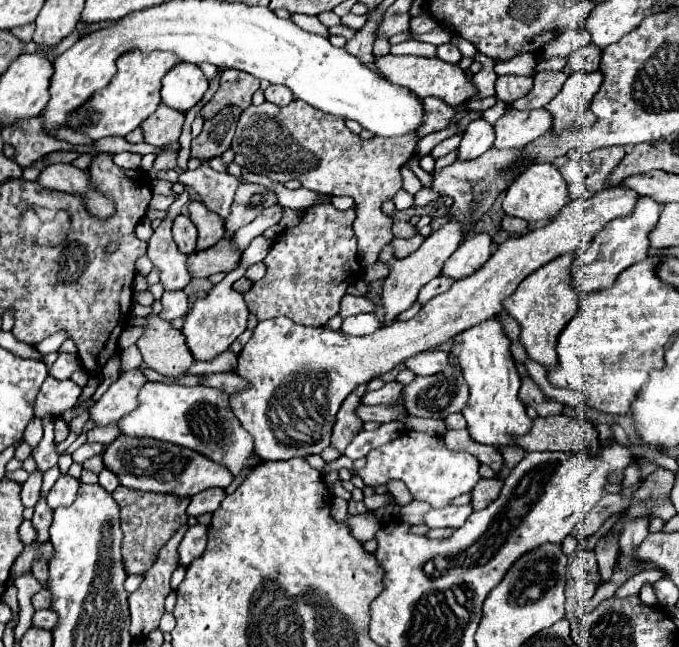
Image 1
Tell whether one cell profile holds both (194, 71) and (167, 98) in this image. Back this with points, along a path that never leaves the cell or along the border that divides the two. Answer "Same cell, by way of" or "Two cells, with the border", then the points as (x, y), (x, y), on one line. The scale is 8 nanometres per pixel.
Same cell, by way of (182, 83)

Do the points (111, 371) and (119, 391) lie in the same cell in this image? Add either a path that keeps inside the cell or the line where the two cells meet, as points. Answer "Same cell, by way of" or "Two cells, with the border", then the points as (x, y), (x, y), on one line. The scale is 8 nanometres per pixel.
Two cells, with the border (94, 403), (100, 400), (102, 394), (110, 388), (110, 384), (118, 380), (122, 371)

